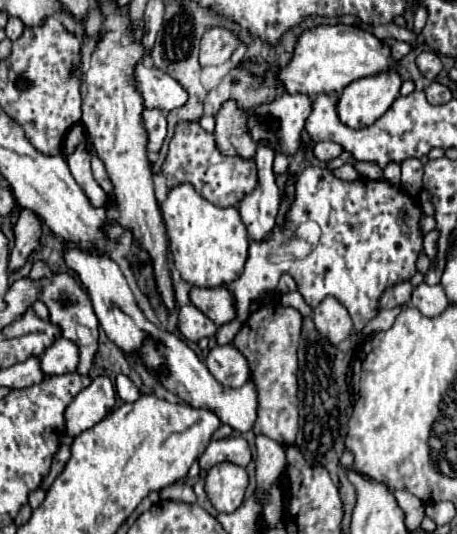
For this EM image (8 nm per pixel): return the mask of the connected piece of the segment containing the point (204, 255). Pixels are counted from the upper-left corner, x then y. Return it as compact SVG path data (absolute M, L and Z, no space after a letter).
M179 184L169 190L161 212L169 234L173 264L185 282L199 288L215 288L241 276L247 260L249 236L237 208L219 208L199 196L191 184Z

